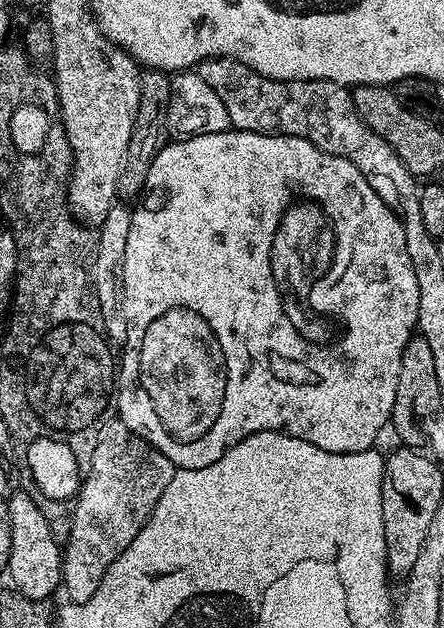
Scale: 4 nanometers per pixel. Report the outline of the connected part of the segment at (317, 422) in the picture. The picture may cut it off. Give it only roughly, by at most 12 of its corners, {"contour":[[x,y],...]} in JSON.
{"contour":[[233,127],[130,214],[117,420],[179,469],[391,424],[420,287],[348,159]]}

